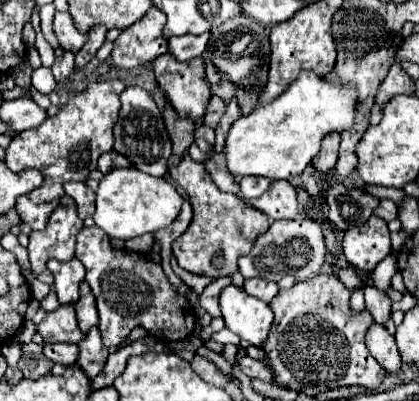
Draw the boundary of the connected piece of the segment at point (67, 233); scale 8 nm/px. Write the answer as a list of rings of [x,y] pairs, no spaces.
[[[64,195],[60,205],[50,215],[46,229],[30,233],[28,259],[32,273],[46,285],[52,285],[52,273],[48,273],[48,259],[70,261],[74,257],[76,237],[82,231],[82,219],[76,215],[74,199]]]

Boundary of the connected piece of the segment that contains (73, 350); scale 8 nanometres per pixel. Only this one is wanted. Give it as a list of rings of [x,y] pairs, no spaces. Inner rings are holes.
[[[56,343],[56,345],[44,345],[44,355],[60,365],[74,365],[78,359],[78,347],[68,343]]]

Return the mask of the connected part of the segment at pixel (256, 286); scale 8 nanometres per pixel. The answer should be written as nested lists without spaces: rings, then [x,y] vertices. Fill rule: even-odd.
[[[246,279],[244,289],[250,295],[262,299],[264,303],[270,303],[278,293],[278,285],[274,281],[266,281],[266,279]]]

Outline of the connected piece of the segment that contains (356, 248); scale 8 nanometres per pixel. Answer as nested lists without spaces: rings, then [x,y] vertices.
[[[372,215],[362,227],[350,227],[342,239],[342,253],[360,271],[370,273],[392,251],[386,223]]]

